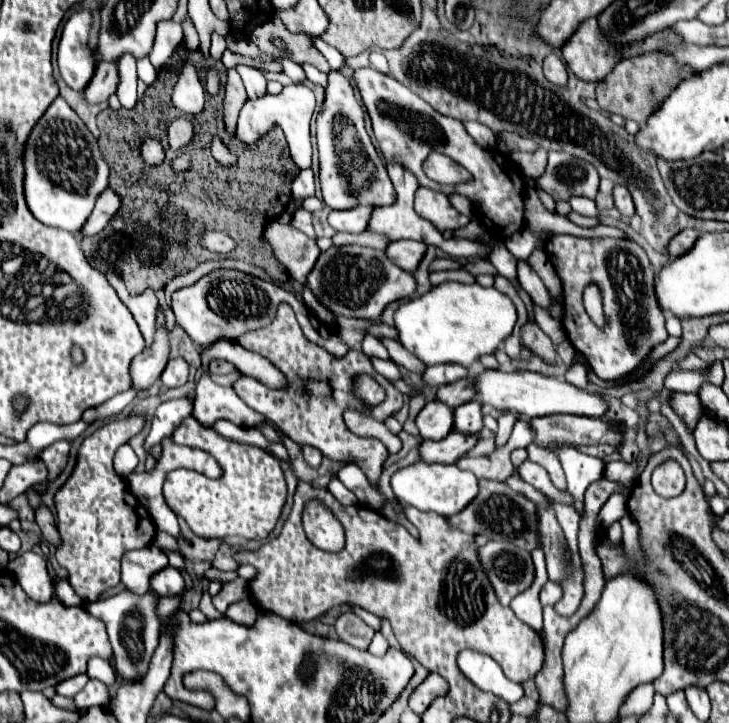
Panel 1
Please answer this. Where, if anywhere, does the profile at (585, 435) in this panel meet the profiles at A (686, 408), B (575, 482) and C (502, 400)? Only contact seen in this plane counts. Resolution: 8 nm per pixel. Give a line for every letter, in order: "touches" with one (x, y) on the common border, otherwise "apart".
A: apart
B: touches (565, 447)
C: touches (566, 414)

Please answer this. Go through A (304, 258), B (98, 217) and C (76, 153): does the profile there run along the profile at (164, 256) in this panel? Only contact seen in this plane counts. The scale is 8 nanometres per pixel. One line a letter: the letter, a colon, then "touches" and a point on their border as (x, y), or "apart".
A: touches (273, 249)
B: touches (113, 217)
C: touches (109, 170)

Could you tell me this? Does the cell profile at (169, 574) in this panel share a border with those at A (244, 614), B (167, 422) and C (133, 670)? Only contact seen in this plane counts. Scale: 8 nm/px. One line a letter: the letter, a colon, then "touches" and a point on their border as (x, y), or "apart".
A: apart
B: apart
C: touches (155, 591)

